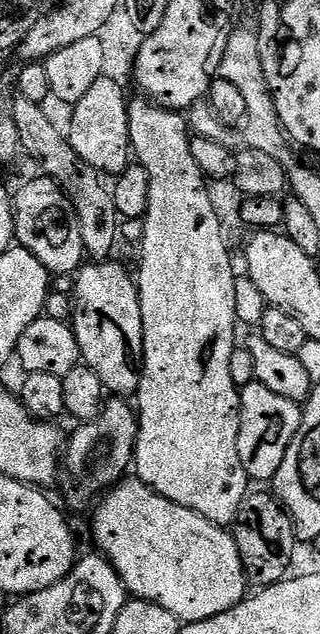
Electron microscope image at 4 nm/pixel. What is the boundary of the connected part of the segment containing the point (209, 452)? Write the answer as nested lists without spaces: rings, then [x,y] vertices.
[[[135,96],[129,102],[129,136],[131,137],[131,149],[133,151],[134,161],[141,168],[145,168],[145,172],[149,172],[149,208],[146,214],[143,215],[142,220],[144,224],[144,234],[142,241],[138,243],[139,249],[139,274],[137,270],[137,285],[139,287],[139,299],[141,300],[141,320],[143,321],[143,375],[141,376],[141,384],[139,385],[139,393],[137,395],[137,417],[139,420],[139,435],[135,441],[135,452],[133,455],[133,470],[134,473],[142,480],[149,488],[153,488],[161,496],[165,496],[169,500],[173,500],[177,504],[181,504],[185,508],[189,508],[193,512],[197,512],[201,516],[205,516],[205,520],[209,520],[213,524],[227,528],[234,523],[237,512],[241,508],[241,504],[246,500],[249,493],[249,479],[245,472],[245,464],[241,464],[241,456],[237,452],[237,436],[239,435],[239,392],[240,387],[233,384],[233,375],[229,372],[229,356],[233,356],[237,339],[235,339],[235,317],[239,314],[239,290],[235,287],[235,270],[231,267],[231,254],[227,251],[227,238],[223,235],[223,222],[219,219],[219,214],[215,211],[215,202],[211,199],[211,194],[207,191],[209,186],[208,179],[204,178],[201,168],[197,168],[197,160],[193,160],[193,152],[191,151],[192,135],[189,133],[189,122],[182,113],[167,110],[163,106],[158,106],[156,102],[152,102],[142,96]]]

